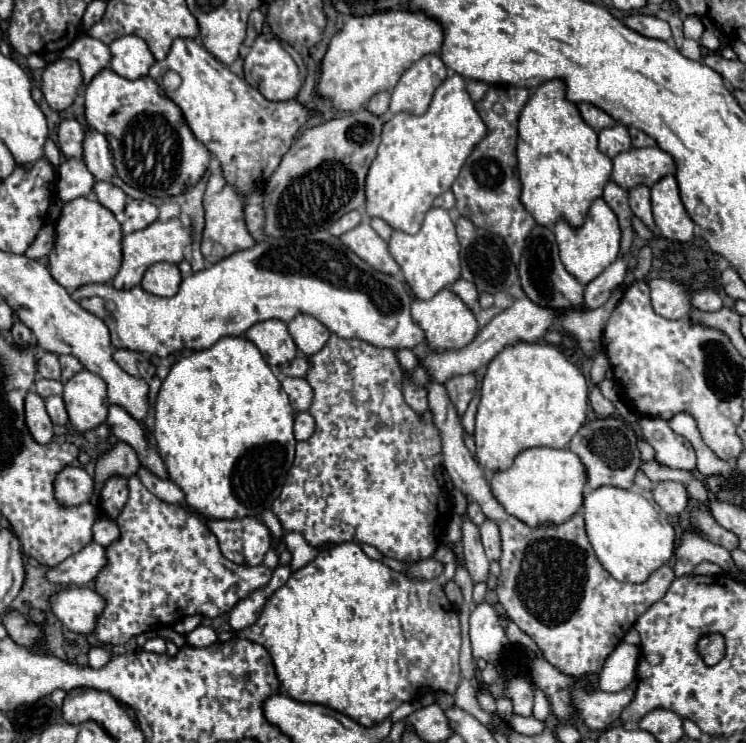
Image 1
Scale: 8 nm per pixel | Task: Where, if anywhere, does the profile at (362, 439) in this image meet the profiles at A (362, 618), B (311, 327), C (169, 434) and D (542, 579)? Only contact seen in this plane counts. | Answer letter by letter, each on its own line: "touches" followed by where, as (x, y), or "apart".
A: touches (347, 541)
B: touches (321, 348)
C: touches (286, 475)
D: touches (439, 435)

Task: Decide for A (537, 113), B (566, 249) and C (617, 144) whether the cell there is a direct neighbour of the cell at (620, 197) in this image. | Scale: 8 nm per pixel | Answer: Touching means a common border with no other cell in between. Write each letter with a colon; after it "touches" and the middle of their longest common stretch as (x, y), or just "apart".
A: touches (604, 187)
B: touches (617, 219)
C: apart

